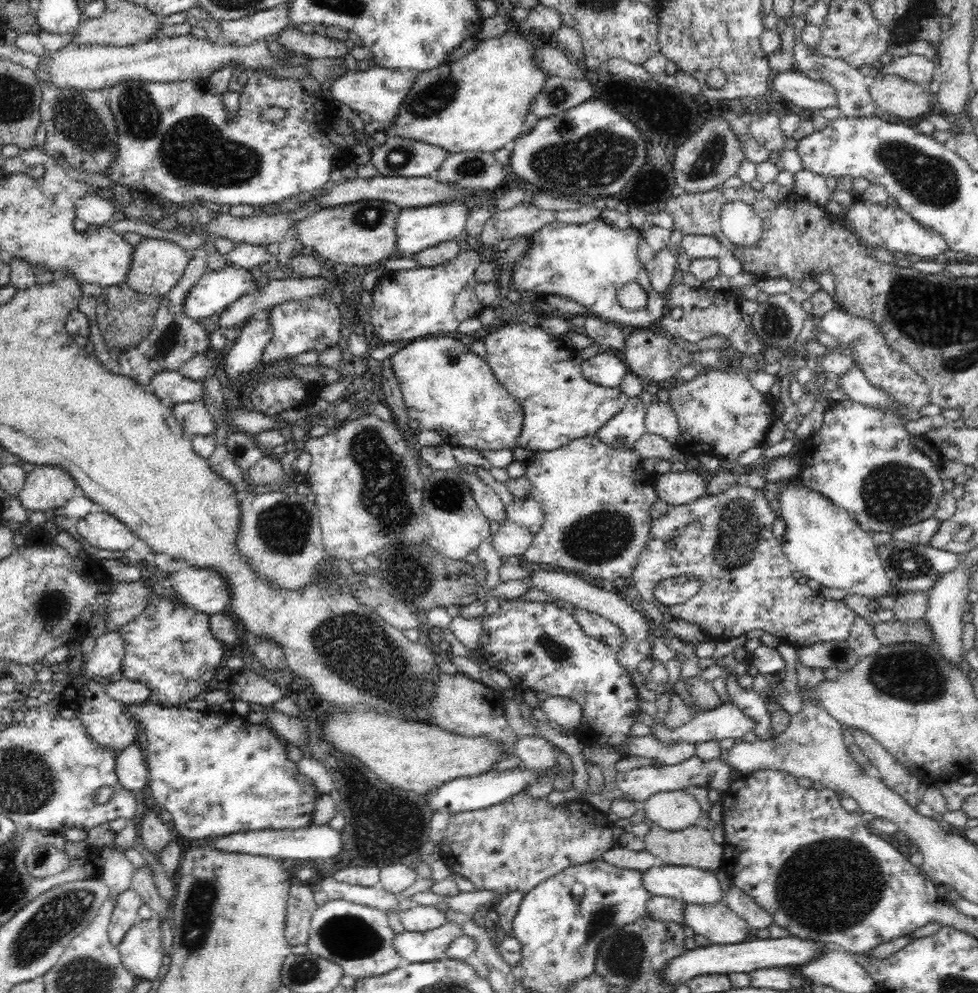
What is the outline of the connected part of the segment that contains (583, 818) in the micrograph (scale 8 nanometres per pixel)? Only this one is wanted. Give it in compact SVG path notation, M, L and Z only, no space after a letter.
M524 789L490 808L452 815L445 837L441 840L441 858L451 873L470 880L476 890L491 890L499 895L514 891L526 893L544 879L570 866L602 859L607 850L617 846L613 826L614 822L588 801L574 800L550 805L546 797L534 798Z

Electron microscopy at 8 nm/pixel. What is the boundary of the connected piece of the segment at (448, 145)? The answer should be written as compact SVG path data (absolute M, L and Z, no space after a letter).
M510 26L506 34L498 38L478 40L476 48L466 56L418 73L402 106L398 108L398 118L387 133L410 141L426 142L451 154L473 151L494 153L511 147L514 140L522 136L522 125L531 113L530 103L538 98L548 76L533 60L538 44L535 38L521 35L516 27Z

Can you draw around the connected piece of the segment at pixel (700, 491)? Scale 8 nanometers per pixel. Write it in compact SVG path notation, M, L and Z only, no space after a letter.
M694 471L672 472L653 476L654 490L657 498L664 500L668 505L688 504L707 494L708 481Z

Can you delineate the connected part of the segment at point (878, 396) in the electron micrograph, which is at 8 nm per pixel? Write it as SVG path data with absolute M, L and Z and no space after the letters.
M854 367L838 377L838 386L846 393L848 399L892 414L895 414L892 411L894 408L900 408L892 396L888 396L886 392L881 392L881 388L870 384L860 368Z

